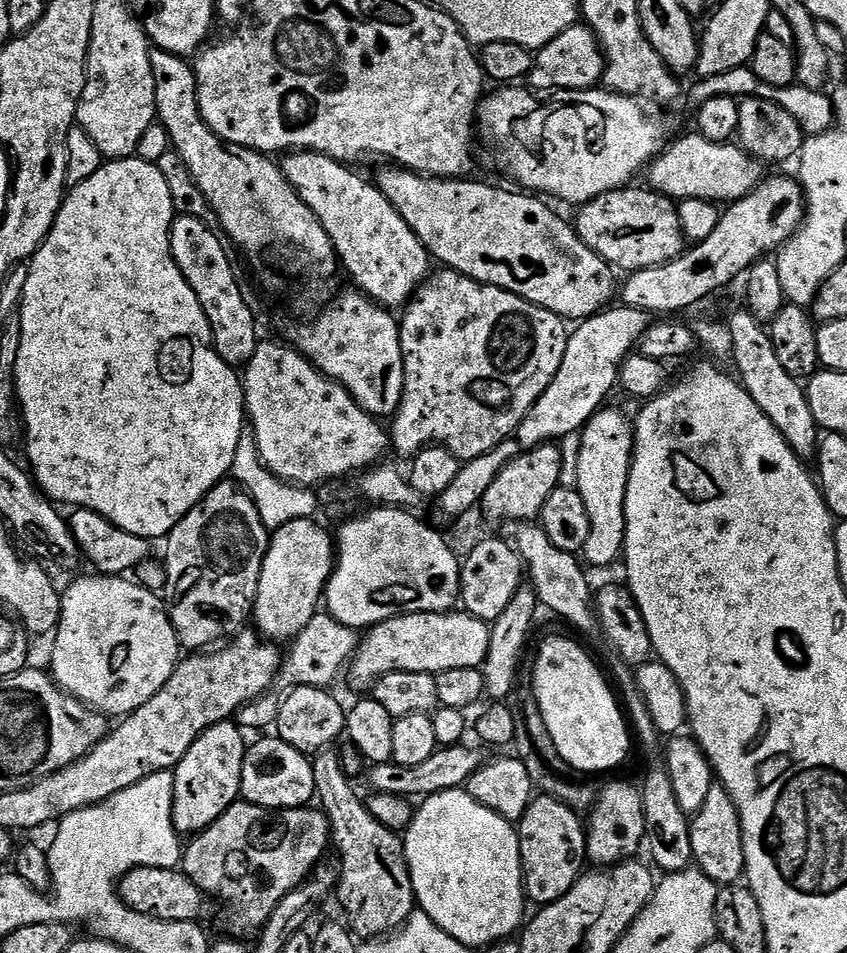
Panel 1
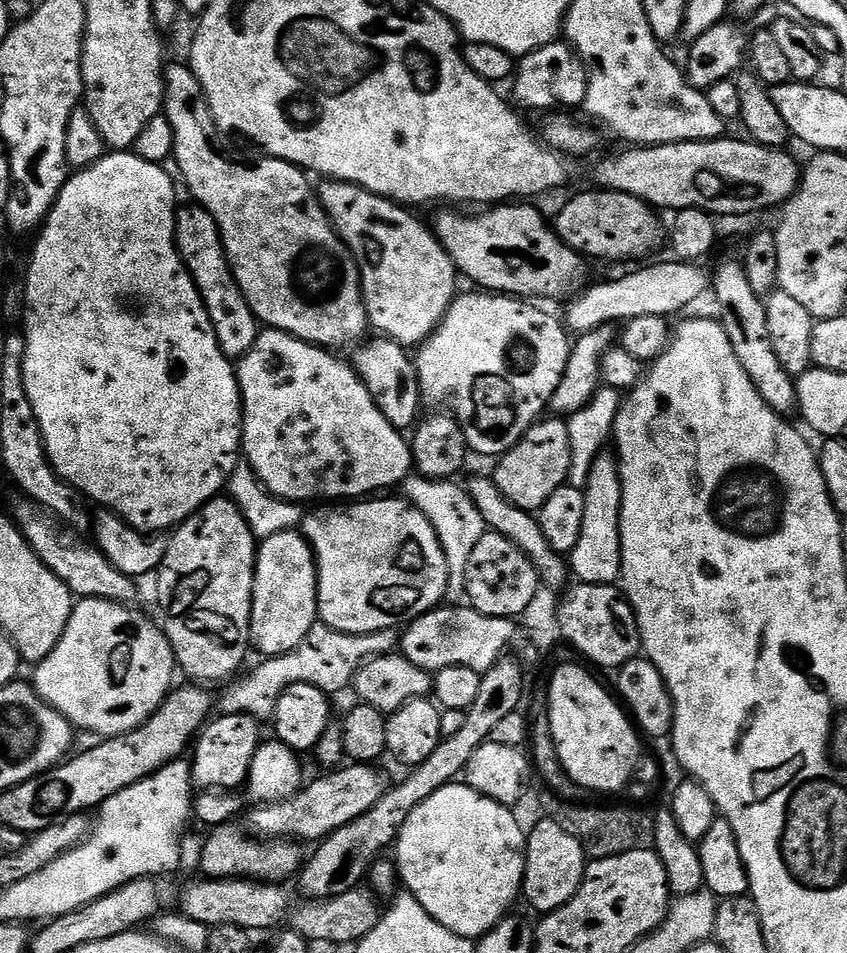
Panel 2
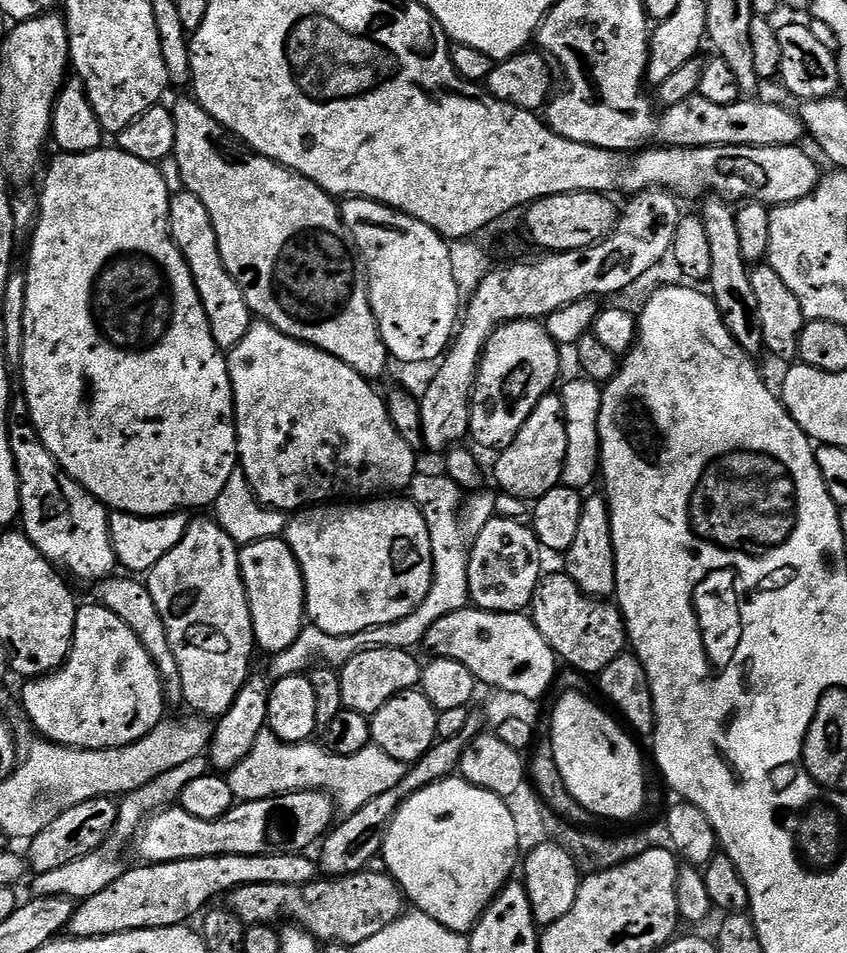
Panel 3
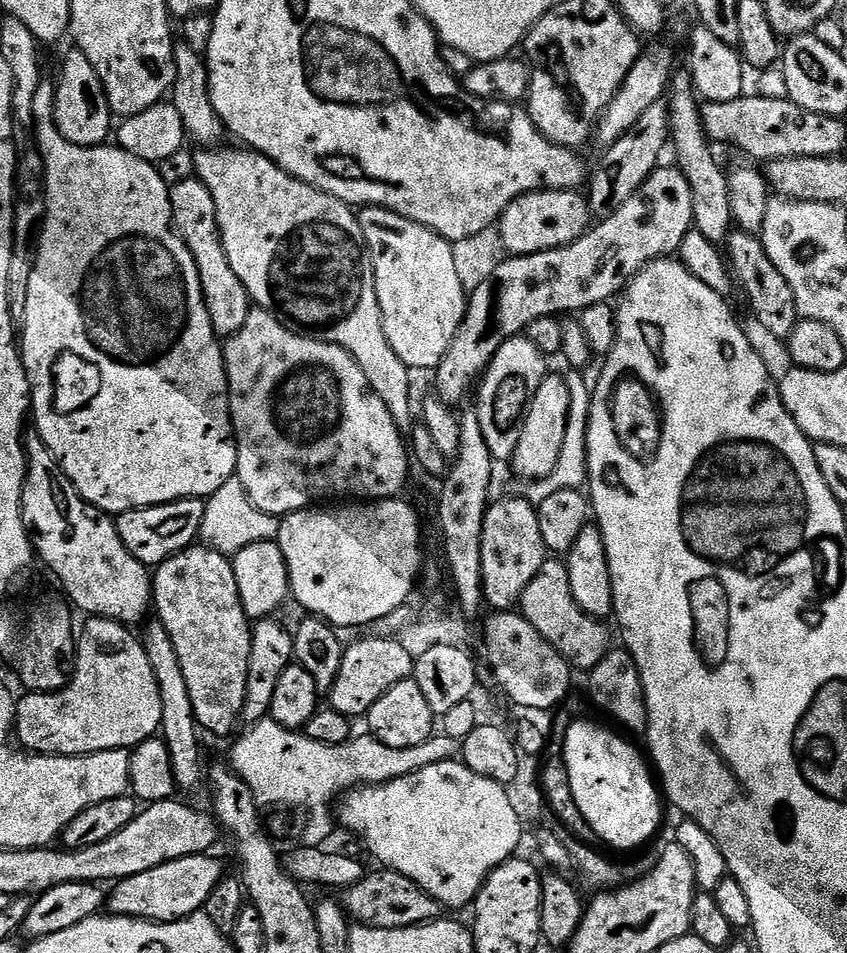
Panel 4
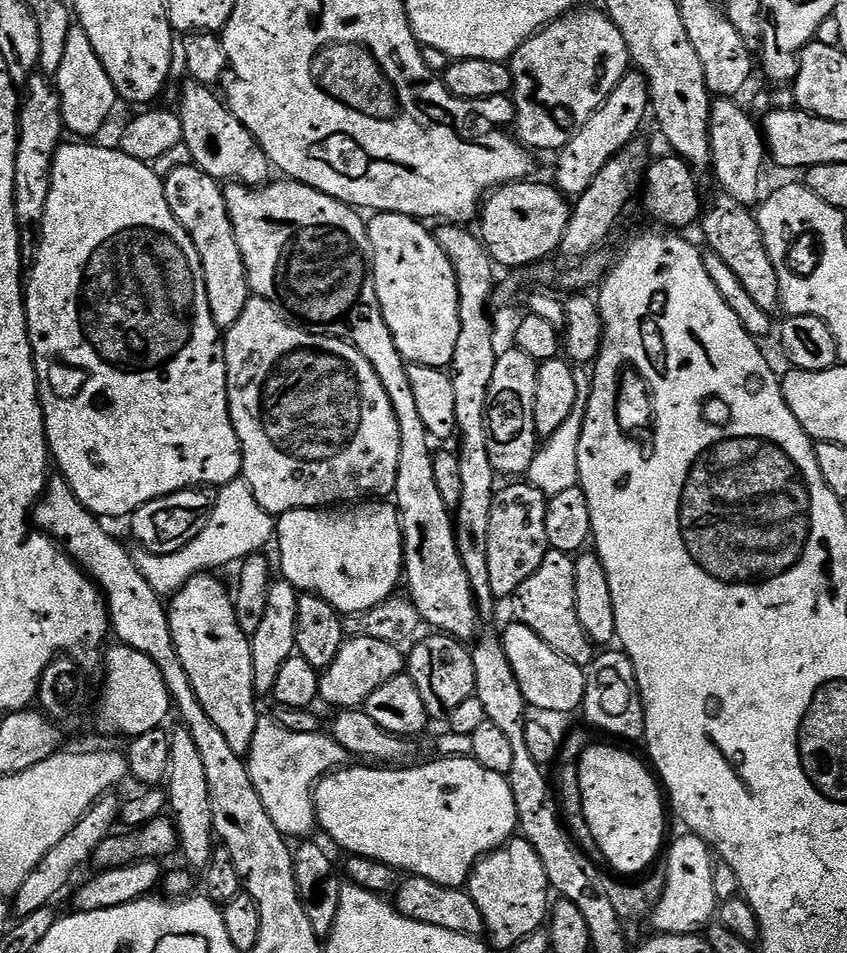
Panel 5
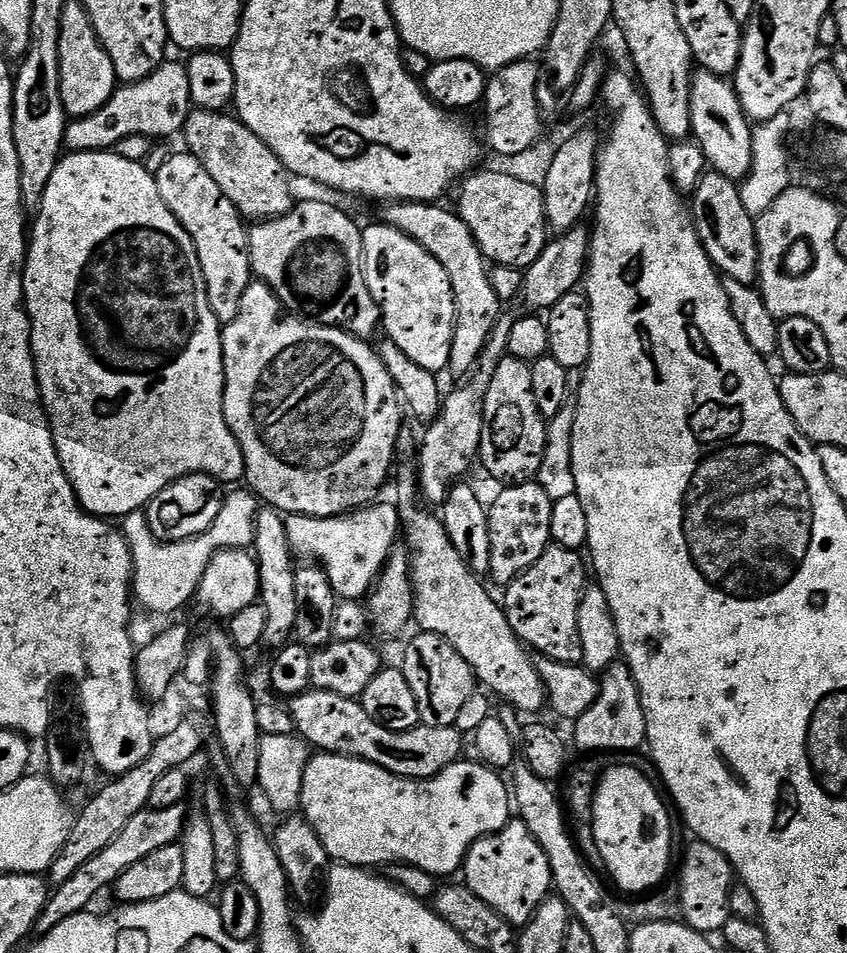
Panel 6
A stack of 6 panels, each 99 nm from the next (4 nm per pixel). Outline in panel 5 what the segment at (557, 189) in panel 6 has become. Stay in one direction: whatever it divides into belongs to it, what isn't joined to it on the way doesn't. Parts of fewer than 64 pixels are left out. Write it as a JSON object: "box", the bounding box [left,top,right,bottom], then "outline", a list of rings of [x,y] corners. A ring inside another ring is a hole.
{"box":[555,70,650,198],"outline":[[[629,70],[625,72],[624,77],[618,82],[618,86],[614,86],[614,90],[608,95],[603,106],[598,110],[594,110],[594,114],[586,122],[586,126],[582,126],[582,130],[578,134],[574,134],[574,138],[570,138],[570,142],[566,142],[566,146],[560,149],[555,157],[555,160],[557,159],[555,187],[559,188],[568,198],[577,198],[582,194],[586,194],[586,190],[590,190],[594,178],[598,178],[602,166],[606,166],[606,162],[610,162],[610,158],[619,156],[626,145],[631,144],[633,140],[641,135],[640,127],[643,126],[644,119],[647,121],[649,116],[650,94],[648,93],[648,80],[644,77],[643,72]]]}

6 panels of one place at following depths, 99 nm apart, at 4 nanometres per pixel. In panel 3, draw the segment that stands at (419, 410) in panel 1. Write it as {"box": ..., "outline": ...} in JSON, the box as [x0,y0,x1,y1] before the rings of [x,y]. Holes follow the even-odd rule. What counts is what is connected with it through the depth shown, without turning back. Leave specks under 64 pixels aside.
{"box":[471,320,561,449],"outline":[[[512,320],[496,329],[488,337],[488,345],[480,358],[480,369],[476,371],[476,384],[472,388],[471,439],[476,439],[484,448],[503,449],[522,430],[522,422],[530,418],[534,406],[553,391],[552,383],[560,372],[561,349],[553,342],[547,327],[540,320]]]}

